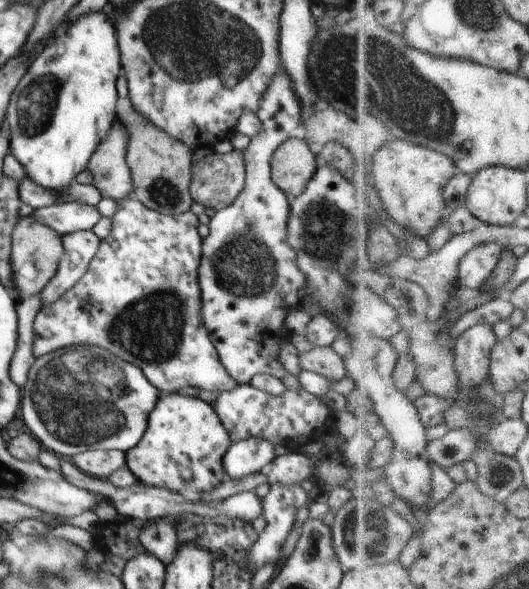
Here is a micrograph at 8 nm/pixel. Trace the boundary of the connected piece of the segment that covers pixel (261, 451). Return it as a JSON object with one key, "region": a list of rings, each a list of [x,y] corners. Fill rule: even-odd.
{"region":[[[248,438],[234,442],[224,454],[224,473],[230,478],[245,479],[266,470],[274,460],[276,446],[266,438]]]}

